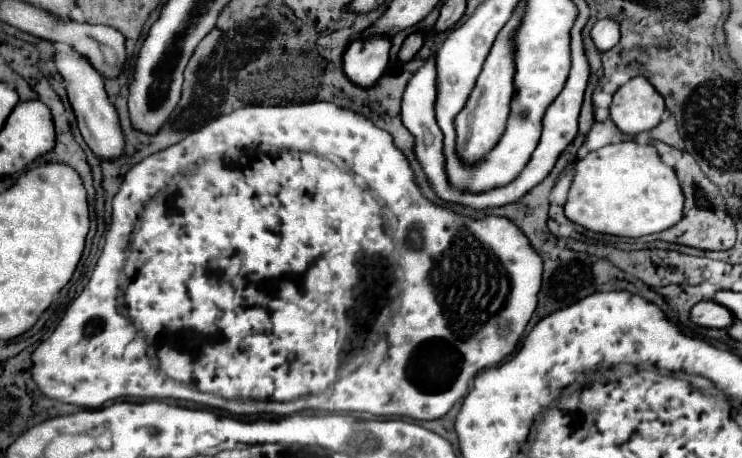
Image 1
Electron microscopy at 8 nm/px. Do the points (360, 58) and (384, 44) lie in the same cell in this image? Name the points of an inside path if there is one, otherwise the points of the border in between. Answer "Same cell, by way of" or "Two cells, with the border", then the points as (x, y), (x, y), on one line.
Same cell, by way of (372, 51)

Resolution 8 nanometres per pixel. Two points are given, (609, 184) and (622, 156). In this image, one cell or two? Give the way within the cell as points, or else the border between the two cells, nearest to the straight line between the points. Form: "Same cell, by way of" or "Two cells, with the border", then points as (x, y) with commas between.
Same cell, by way of (609, 170)

